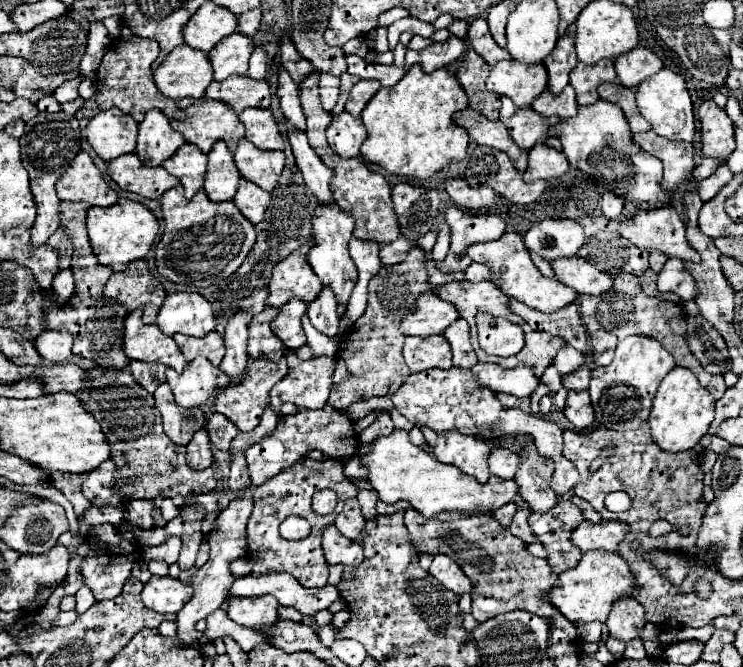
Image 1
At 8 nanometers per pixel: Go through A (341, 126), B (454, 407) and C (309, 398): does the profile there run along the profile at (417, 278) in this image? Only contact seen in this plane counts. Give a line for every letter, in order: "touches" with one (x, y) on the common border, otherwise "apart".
A: apart
B: touches (401, 385)
C: touches (328, 395)

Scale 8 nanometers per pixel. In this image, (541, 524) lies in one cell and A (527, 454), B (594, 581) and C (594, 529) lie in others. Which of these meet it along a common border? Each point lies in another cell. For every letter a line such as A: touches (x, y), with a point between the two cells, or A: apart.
A: touches (546, 510)
B: touches (574, 566)
C: touches (571, 536)

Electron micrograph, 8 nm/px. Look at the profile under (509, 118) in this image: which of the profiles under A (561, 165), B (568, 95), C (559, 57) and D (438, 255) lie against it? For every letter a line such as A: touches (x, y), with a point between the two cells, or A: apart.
A: touches (548, 145)
B: touches (539, 113)
C: apart
D: apart

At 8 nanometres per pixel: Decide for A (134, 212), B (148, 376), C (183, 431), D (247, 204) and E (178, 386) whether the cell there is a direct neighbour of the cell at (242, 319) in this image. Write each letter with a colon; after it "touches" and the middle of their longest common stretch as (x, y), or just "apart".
A: apart
B: apart
C: apart
D: apart
E: touches (225, 373)

